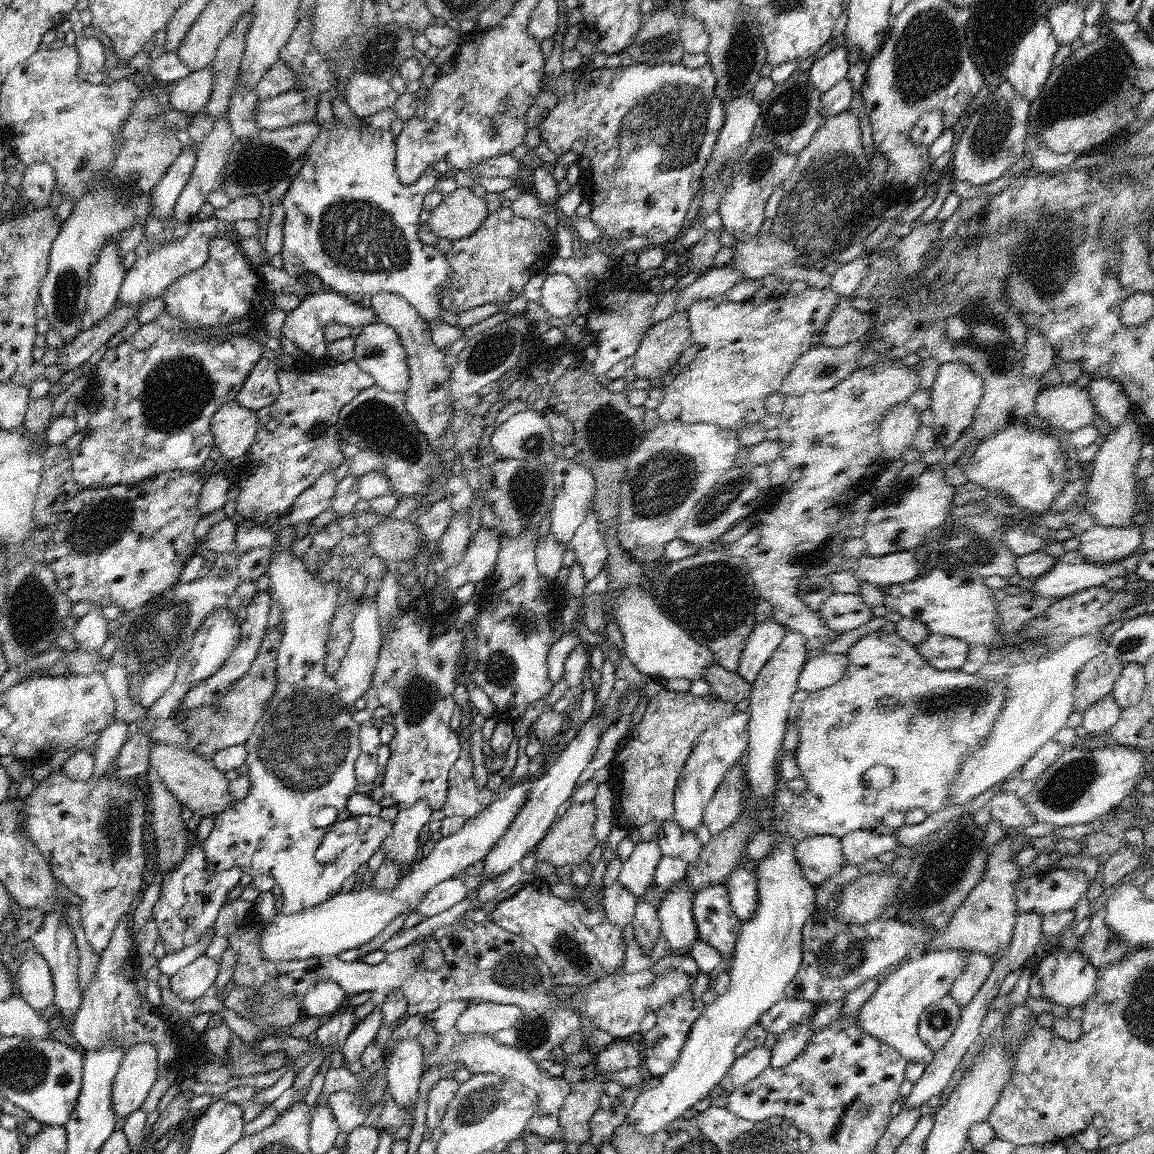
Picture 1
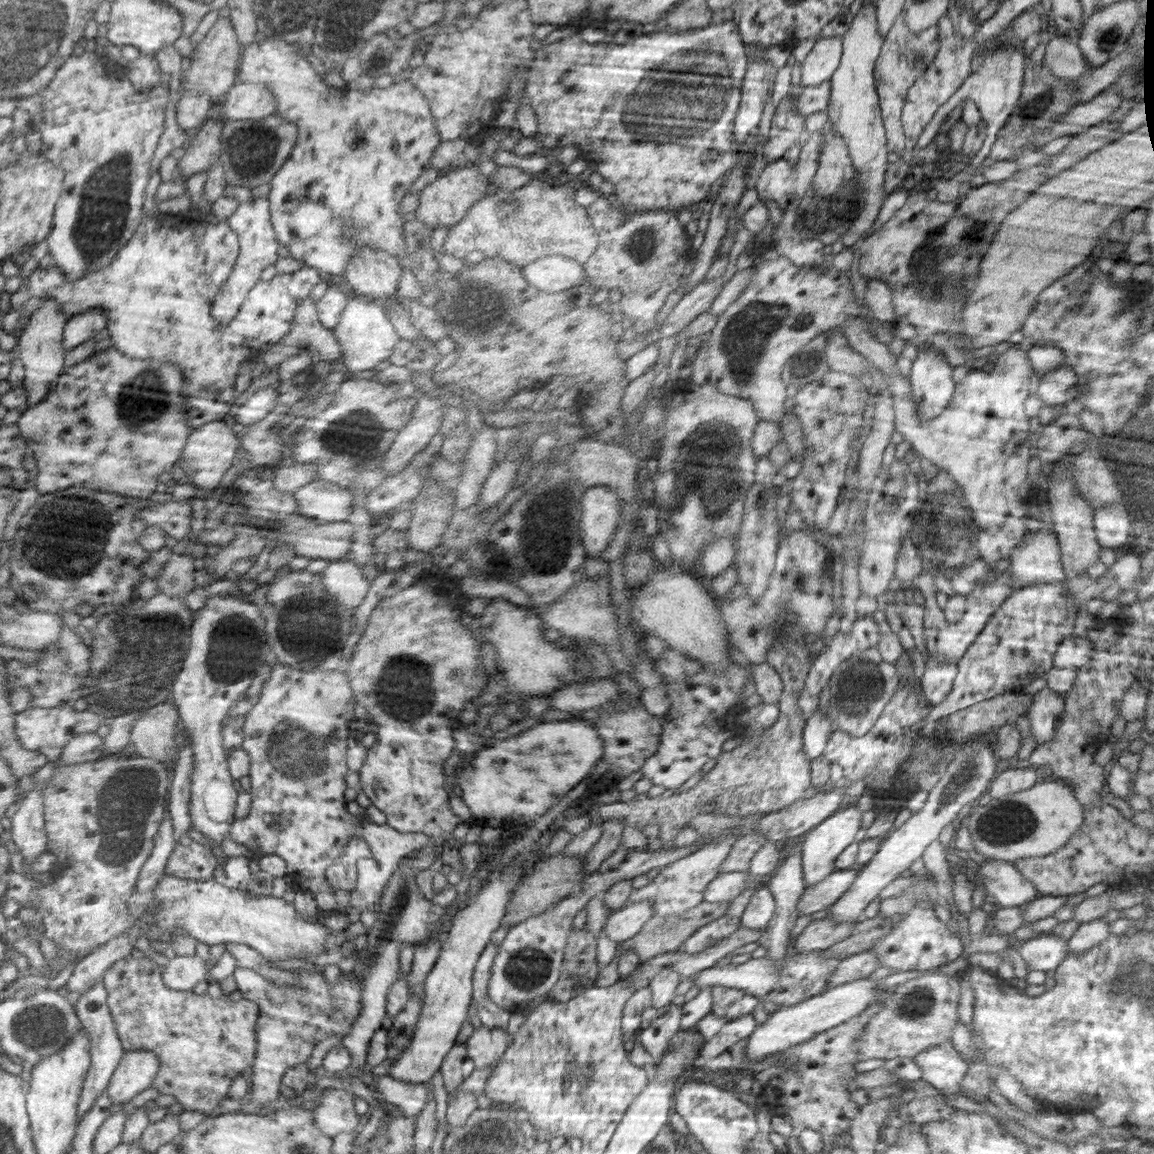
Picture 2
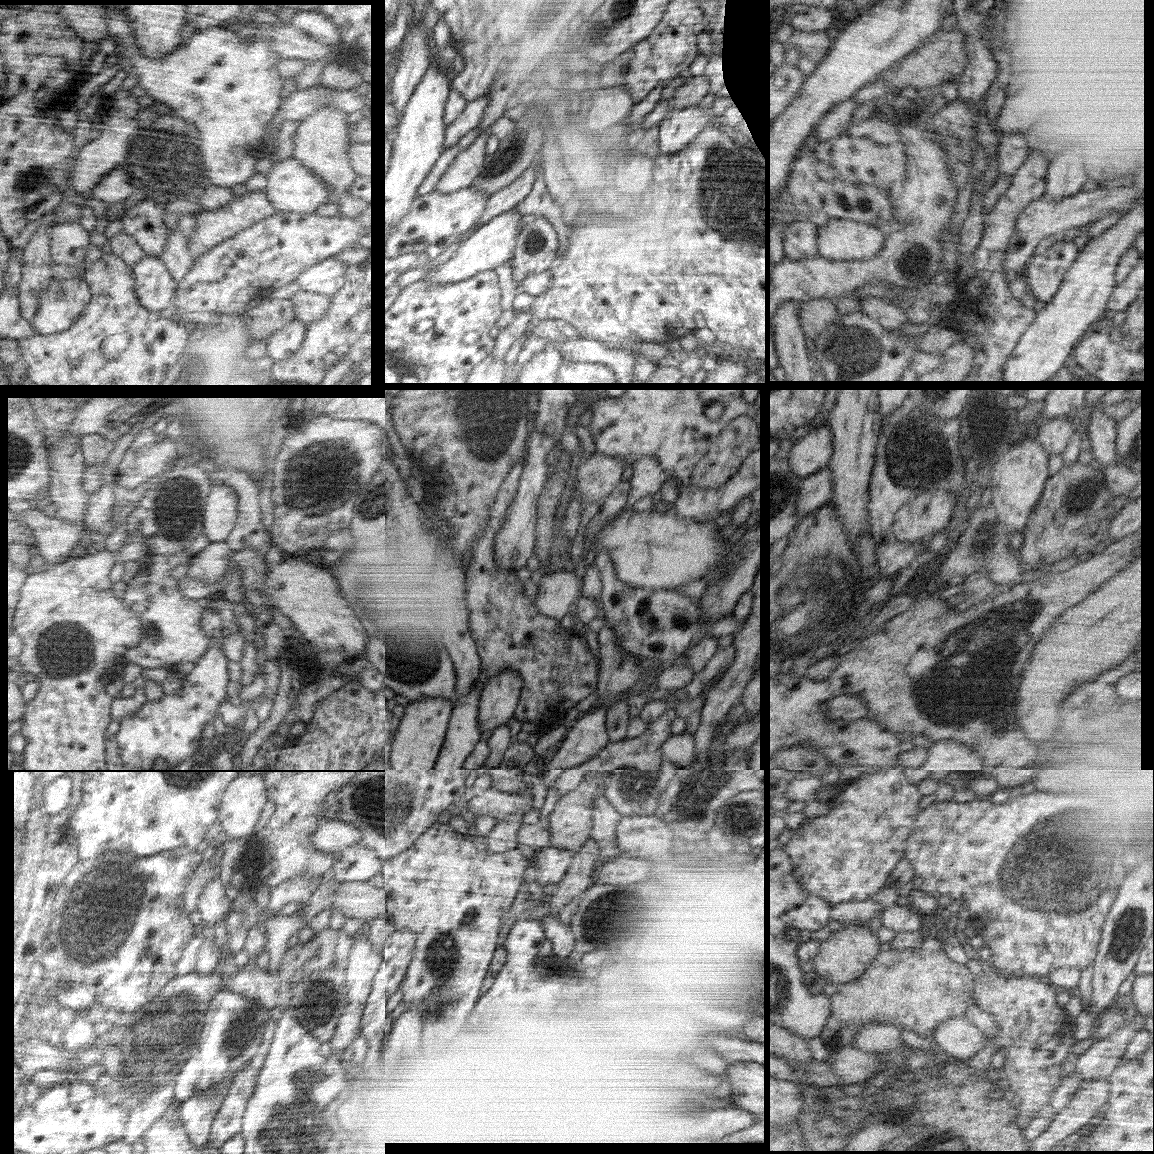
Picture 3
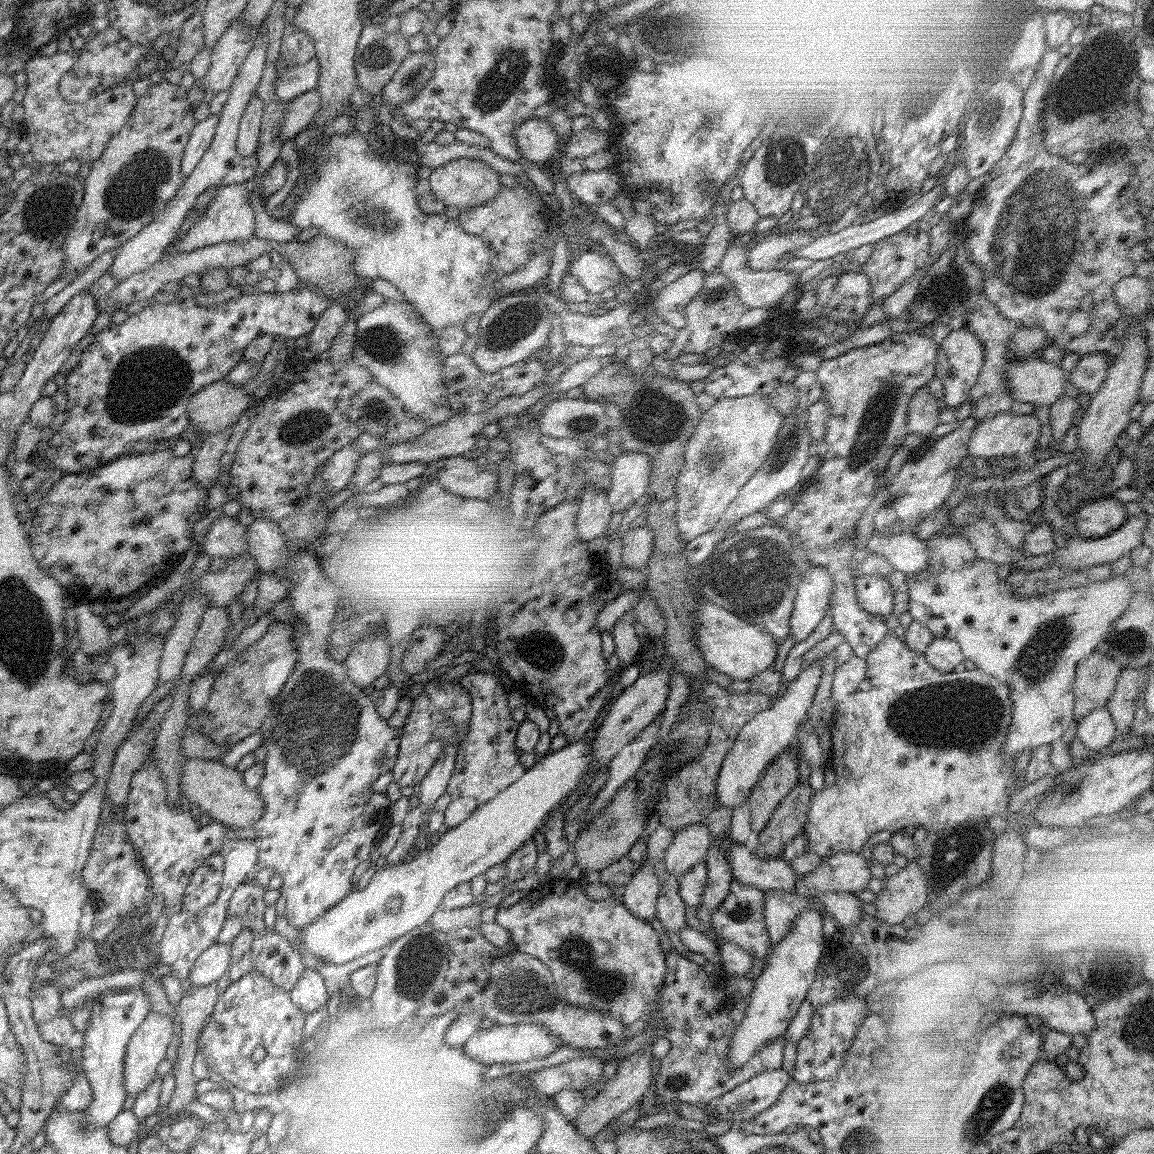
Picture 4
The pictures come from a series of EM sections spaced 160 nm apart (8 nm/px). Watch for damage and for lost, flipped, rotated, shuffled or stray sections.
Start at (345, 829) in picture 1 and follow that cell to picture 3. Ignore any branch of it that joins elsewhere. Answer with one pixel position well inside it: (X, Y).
(728, 456)

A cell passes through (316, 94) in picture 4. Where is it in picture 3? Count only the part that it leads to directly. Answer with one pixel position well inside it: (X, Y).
(611, 913)

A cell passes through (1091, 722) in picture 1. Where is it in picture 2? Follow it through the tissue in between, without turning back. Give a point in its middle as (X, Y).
(1047, 708)

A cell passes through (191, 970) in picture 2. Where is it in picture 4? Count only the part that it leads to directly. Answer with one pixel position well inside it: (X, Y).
(214, 963)

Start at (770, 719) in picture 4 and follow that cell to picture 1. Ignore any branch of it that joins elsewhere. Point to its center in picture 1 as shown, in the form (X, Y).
(720, 747)

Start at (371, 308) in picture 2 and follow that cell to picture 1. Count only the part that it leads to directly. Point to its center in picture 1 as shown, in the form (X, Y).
(380, 351)

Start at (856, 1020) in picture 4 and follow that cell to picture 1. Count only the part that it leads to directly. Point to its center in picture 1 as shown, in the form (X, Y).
(790, 1045)

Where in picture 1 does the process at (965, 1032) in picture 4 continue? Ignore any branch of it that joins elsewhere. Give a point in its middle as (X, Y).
(980, 966)

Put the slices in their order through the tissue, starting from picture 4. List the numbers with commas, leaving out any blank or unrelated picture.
4, 1, 3, 2

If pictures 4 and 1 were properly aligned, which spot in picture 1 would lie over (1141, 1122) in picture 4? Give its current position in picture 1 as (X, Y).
(1152, 1102)

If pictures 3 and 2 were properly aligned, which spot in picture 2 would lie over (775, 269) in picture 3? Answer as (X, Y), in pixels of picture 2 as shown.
(441, 1082)

